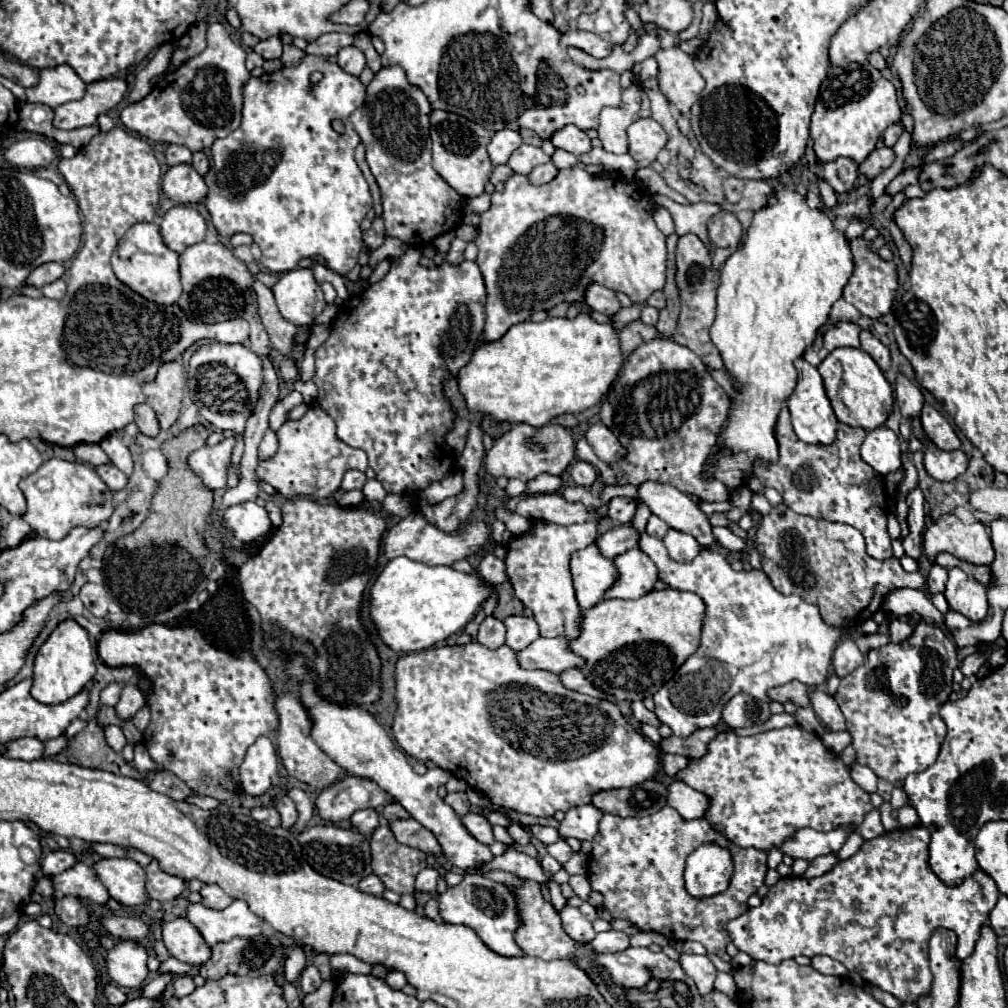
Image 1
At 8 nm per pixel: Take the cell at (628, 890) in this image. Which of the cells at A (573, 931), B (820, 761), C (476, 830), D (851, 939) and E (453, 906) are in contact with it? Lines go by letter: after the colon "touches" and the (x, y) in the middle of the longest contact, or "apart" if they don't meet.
A: apart
B: touches (729, 839)
C: apart
D: touches (730, 921)
E: apart

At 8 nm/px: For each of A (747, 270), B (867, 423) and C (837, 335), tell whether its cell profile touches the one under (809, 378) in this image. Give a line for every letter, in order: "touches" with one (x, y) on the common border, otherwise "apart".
A: touches (796, 378)
B: touches (827, 395)
C: apart

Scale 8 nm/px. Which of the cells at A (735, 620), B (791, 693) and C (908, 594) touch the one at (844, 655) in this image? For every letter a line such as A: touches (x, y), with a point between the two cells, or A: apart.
A: touches (833, 654)
B: apart
C: apart

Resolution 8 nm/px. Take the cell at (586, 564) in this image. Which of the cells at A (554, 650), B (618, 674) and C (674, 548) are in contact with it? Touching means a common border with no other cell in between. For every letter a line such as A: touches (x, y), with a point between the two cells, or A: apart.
A: apart
B: touches (592, 605)
C: apart

